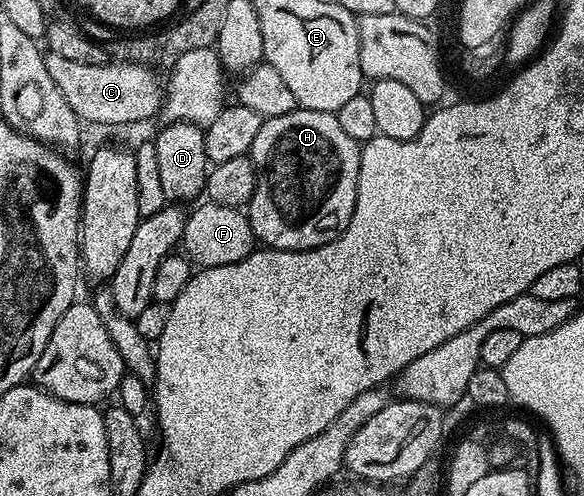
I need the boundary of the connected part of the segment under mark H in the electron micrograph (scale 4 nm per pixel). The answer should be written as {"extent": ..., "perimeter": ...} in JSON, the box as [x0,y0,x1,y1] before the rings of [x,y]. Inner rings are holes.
{"extent":[245,109,360,251],"perimeter":[[[296,109],[281,117],[264,119],[249,152],[255,166],[255,188],[245,208],[256,240],[277,251],[308,251],[337,238],[349,225],[349,217],[353,217],[360,150],[360,144],[341,129],[338,114],[330,111]]]}

